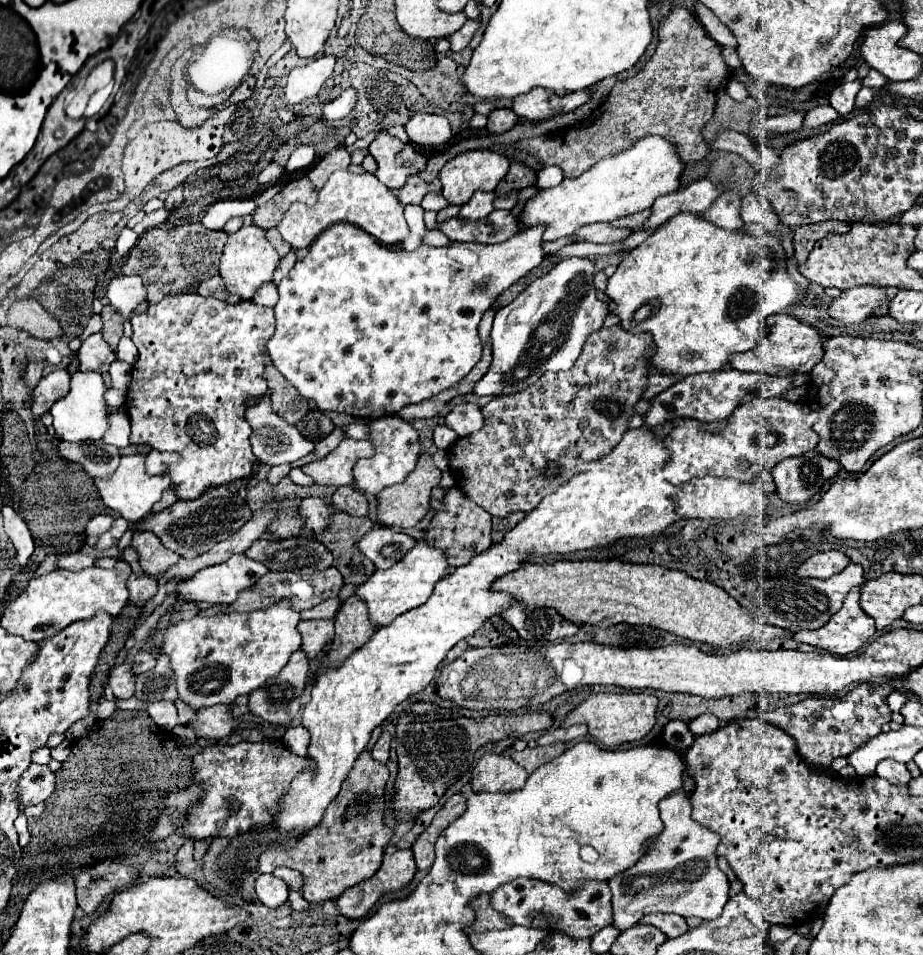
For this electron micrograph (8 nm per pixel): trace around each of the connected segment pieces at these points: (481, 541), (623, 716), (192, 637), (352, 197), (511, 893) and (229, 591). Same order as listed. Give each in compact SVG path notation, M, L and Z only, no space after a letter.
M443 497L443 505L445 509L437 511L427 529L427 539L431 545L447 553L447 561L451 567L459 567L491 547L491 515L469 497Z
M597 693L587 697L579 707L575 707L563 721L565 727L575 723L585 723L589 735L607 747L617 747L623 743L643 739L657 723L657 697L651 693Z
M281 599L279 603L275 603L267 609L261 609L261 611L257 609L251 613L219 613L213 617L197 615L189 621L169 625L165 629L165 633L155 635L153 641L159 647L159 651L163 651L171 657L171 667L175 671L179 697L185 703L189 703L193 709L201 709L201 707L211 707L217 703L229 705L235 697L247 695L253 689L261 687L269 677L275 677L283 669L283 665L289 661L289 655L293 651L297 651L301 645L301 637L295 629L299 621L301 621L301 615L299 615L299 611L295 611L291 607L291 599Z
M335 171L327 179L323 189L319 191L319 199L313 207L301 205L301 203L291 205L287 209L287 213L283 215L283 221L279 221L279 225L275 225L273 229L279 231L281 237L293 249L307 249L321 231L325 231L329 225L341 223L341 221L361 227L363 231L371 233L383 245L401 243L409 235L409 227L403 217L401 201L395 197L395 193L389 187L379 183L377 177L367 171L363 171L359 175L351 173L351 171Z
M515 879L499 887L491 895L491 903L513 925L553 929L571 937L591 937L599 929L611 925L611 889L607 881L587 881L579 893L563 893L557 885L547 885L547 881Z
M233 555L225 563L197 571L189 583L179 587L179 597L207 601L209 605L233 603L241 589L251 587L265 573L267 567L261 561L249 559L247 555Z

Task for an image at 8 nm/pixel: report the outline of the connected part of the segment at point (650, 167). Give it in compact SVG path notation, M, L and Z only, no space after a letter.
M647 135L617 155L603 157L597 165L575 179L563 179L557 187L543 189L539 195L525 203L521 223L537 225L545 223L545 241L555 241L575 233L579 227L599 221L613 221L623 215L649 209L655 197L677 191L681 187L681 173L685 163L681 161L677 147L659 135Z

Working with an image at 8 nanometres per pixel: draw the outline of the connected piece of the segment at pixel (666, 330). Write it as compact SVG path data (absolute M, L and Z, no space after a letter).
M685 211L685 213L673 215L653 235L649 235L639 247L631 249L627 253L627 257L619 263L617 271L609 277L609 285L607 285L605 293L613 301L611 313L617 313L621 317L623 329L633 331L633 333L649 331L653 335L653 341L655 341L655 355L651 359L653 367L659 367L663 373L673 373L673 375L693 375L693 373L701 373L701 371L719 371L727 363L729 353L751 351L759 341L759 331L761 331L761 325L765 323L765 319L769 315L775 315L775 313L787 313L787 309L793 307L799 301L803 291L801 291L799 283L795 283L791 279L791 275L787 273L787 253L785 253L785 249L783 249L783 245L777 237L773 237L773 235L771 237L753 237L753 235L741 231L741 229L725 231L725 229L715 227L711 221L703 219L701 215L693 215L693 213Z

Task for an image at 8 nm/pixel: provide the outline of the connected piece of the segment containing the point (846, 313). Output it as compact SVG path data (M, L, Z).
M853 287L841 293L839 299L833 299L829 307L829 315L845 325L863 323L875 309L887 301L887 291L883 287Z

